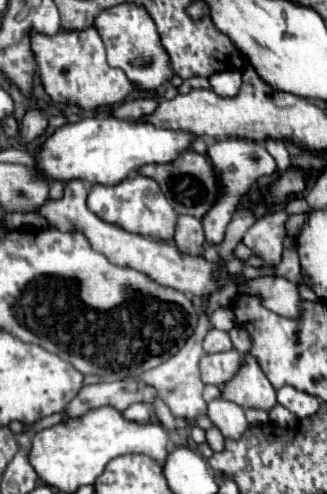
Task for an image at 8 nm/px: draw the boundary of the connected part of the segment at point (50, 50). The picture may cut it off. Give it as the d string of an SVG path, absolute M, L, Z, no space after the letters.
M94 25L82 31L58 31L56 35L32 31L30 47L38 65L42 87L54 103L78 105L84 111L92 111L96 107L120 105L136 91L122 69L106 63L106 47Z

